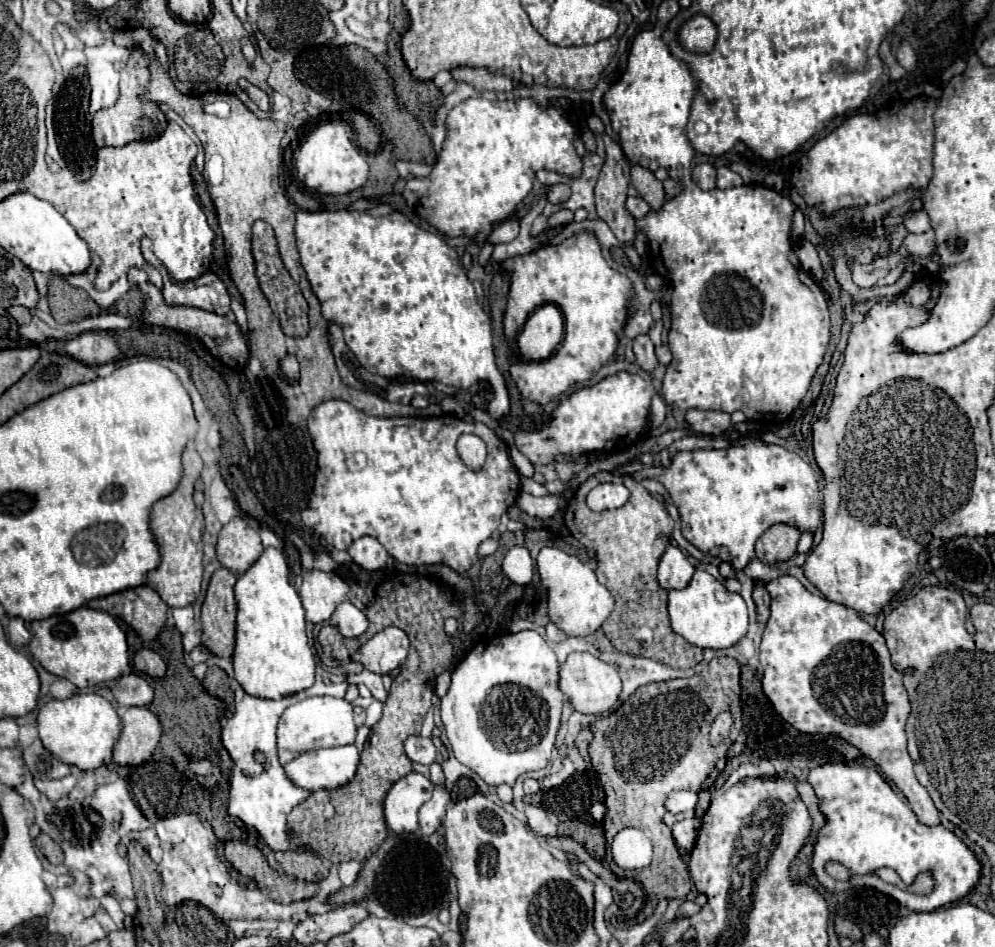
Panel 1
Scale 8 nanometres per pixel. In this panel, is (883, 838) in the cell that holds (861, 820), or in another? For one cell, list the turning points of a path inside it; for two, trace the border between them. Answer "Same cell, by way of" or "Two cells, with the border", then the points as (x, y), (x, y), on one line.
Same cell, by way of (870, 830)

